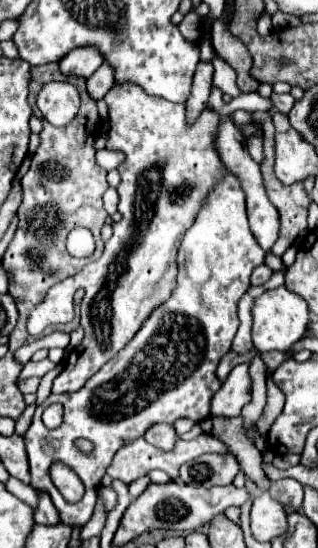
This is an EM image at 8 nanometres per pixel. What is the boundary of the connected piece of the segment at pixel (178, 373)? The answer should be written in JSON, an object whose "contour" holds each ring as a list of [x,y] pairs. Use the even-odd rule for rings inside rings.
{"contour":[[[229,172],[223,180],[217,182],[213,194],[209,194],[205,206],[201,208],[195,224],[185,232],[181,248],[179,248],[179,276],[177,276],[177,288],[169,302],[159,306],[149,320],[145,320],[143,328],[137,332],[137,336],[125,346],[113,360],[109,360],[93,378],[87,380],[87,384],[73,392],[73,394],[51,394],[41,406],[37,406],[33,424],[25,434],[25,450],[29,456],[31,466],[31,486],[49,492],[61,522],[71,526],[83,526],[95,508],[97,500],[97,488],[101,484],[101,478],[105,474],[105,468],[109,466],[113,454],[129,440],[143,436],[147,428],[159,422],[173,424],[177,418],[191,418],[195,422],[201,422],[209,416],[209,402],[213,394],[221,388],[221,382],[215,376],[217,364],[221,356],[231,348],[231,340],[239,328],[237,318],[237,302],[241,296],[249,290],[249,278],[253,268],[263,264],[265,250],[257,244],[255,236],[249,230],[247,214],[245,214],[245,194],[237,182],[237,178]],[[51,404],[63,404],[63,424],[55,430],[47,430],[41,422],[41,414]],[[85,438],[93,442],[93,452],[85,454],[77,448],[75,440]],[[55,462],[65,462],[85,484],[85,496],[77,504],[69,504],[59,490],[53,486],[49,478],[49,468]]]}

